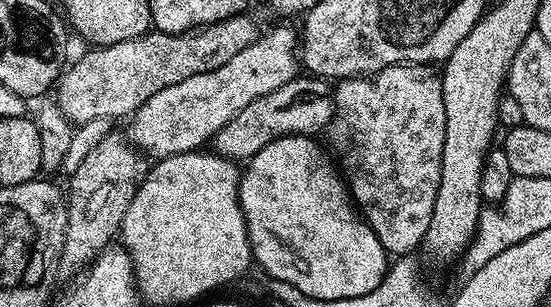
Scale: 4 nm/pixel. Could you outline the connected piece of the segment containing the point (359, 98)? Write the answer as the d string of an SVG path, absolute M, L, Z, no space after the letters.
M390 64L386 68L377 69L373 76L356 76L337 81L332 95L334 98L334 119L330 122L328 137L330 136L330 144L334 147L335 152L333 152L333 155L340 165L341 175L350 189L355 205L361 212L362 219L369 224L370 229L376 234L376 238L380 238L380 246L384 246L387 254L394 258L411 255L415 251L413 248L421 249L423 247L428 222L432 222L432 208L436 206L436 190L440 186L444 130L446 129L441 75L428 64Z

